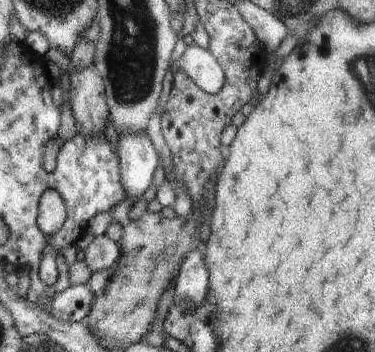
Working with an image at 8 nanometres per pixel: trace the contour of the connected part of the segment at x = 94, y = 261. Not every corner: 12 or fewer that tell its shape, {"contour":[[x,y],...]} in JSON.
{"contour":[[108,234],[94,238],[86,262],[96,272],[114,270],[124,248]]}

